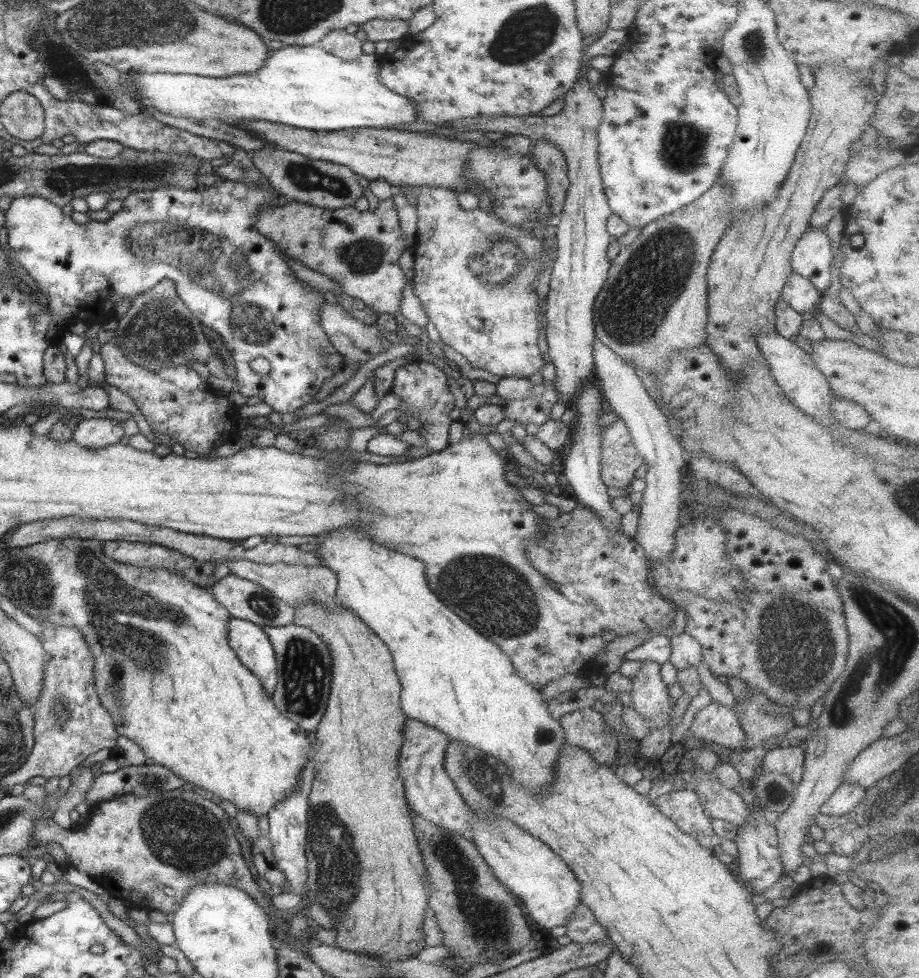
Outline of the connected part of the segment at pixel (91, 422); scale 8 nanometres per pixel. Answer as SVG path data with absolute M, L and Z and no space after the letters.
M81 418L74 427L71 440L90 450L100 450L104 446L118 444L125 435L120 421L122 420L118 418Z

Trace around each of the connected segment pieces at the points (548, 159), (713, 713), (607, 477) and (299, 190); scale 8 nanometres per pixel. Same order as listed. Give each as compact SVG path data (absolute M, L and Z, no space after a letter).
M539 140L534 142L532 153L536 166L545 172L548 179L550 210L555 218L562 212L569 187L567 160L554 143Z
M716 701L695 714L687 734L696 736L699 741L721 744L736 750L742 750L746 738L735 709Z
M618 417L601 431L601 477L608 488L627 488L644 462L632 442L625 422Z
M266 145L260 150L251 151L250 156L252 158L252 164L268 178L269 184L274 190L280 195L284 195L289 202L296 201L297 203L304 203L310 206L336 210L345 206L354 205L355 201L363 196L364 189L359 183L360 177L354 174L347 166L333 162L312 160L295 152L275 149L270 145Z

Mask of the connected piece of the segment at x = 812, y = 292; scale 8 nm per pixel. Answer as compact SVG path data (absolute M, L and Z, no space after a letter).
M792 273L782 290L781 298L796 312L815 312L823 293L818 291L808 278Z

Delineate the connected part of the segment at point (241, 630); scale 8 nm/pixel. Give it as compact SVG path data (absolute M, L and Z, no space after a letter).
M229 620L229 645L240 662L260 679L261 687L272 697L277 687L277 660L269 636L253 622Z

